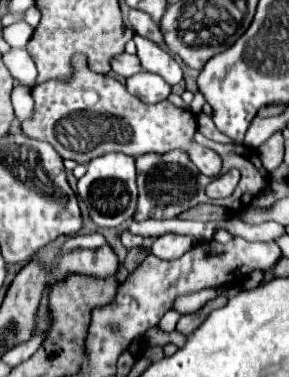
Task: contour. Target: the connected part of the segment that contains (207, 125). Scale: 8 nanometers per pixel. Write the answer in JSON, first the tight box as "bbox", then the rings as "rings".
{"bbox":[197,112,233,144],"rings":[[[199,112],[197,114],[197,124],[199,124],[199,132],[203,132],[207,138],[213,138],[215,142],[221,142],[221,144],[229,144],[233,142],[231,138],[227,138],[223,132],[217,130],[215,122],[213,122],[213,116],[205,114],[205,112]]]}

